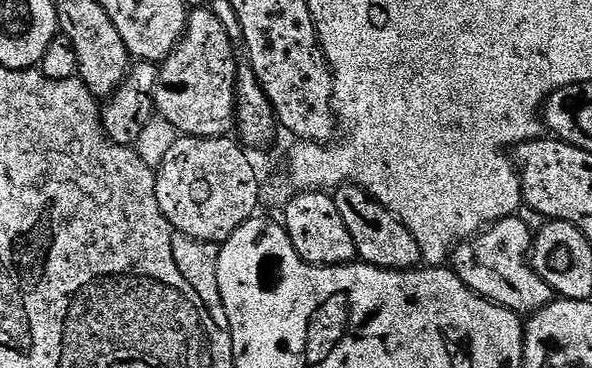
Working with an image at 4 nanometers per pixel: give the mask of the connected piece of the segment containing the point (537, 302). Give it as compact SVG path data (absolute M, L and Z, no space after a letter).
M522 216L505 218L460 243L452 255L452 269L454 275L481 298L508 308L513 314L529 316L540 312L556 298L554 289L534 270L528 257L531 250L532 229L529 224Z

